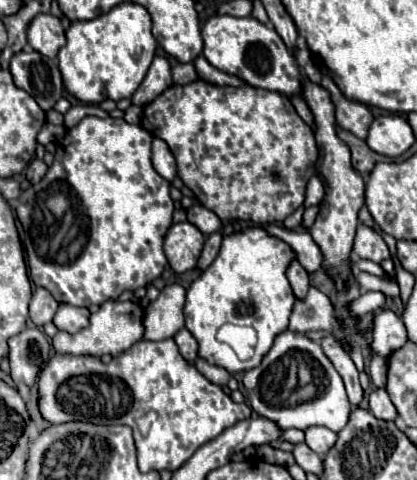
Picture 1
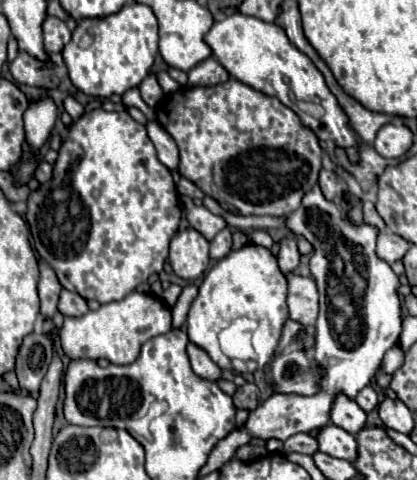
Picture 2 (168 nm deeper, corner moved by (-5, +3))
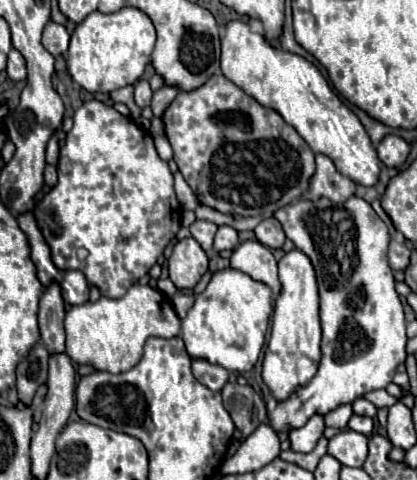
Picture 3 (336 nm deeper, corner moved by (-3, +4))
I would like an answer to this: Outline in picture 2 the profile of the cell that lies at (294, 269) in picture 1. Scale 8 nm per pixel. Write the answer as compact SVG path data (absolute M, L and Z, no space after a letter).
M284 236L280 240L280 252L278 252L278 266L284 274L296 270L300 264L300 252L296 248L296 240L292 236Z

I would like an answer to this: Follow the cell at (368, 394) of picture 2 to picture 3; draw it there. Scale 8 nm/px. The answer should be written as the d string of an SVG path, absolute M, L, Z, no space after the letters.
M360 397L352 403L352 409L356 415L368 415L368 417L376 417L377 408L374 406L374 403L370 403L368 399Z

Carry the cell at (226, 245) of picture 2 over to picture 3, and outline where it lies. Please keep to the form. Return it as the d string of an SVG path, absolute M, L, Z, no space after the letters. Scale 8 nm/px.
M220 227L214 239L214 253L220 253L224 249L234 249L238 245L238 233L232 227Z

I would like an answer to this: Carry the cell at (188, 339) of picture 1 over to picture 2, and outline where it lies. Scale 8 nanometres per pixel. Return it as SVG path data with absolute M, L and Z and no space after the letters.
M188 344L188 358L190 358L192 370L194 370L200 378L210 380L210 382L218 382L218 380L222 378L220 366L216 366L202 348L198 348L198 346L194 346L194 344Z

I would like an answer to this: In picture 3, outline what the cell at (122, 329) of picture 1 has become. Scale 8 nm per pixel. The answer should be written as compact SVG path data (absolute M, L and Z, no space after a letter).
M132 285L122 299L100 297L96 303L84 303L72 307L64 319L66 327L66 355L78 363L90 363L98 371L122 373L132 369L140 357L146 339L152 337L176 337L180 335L180 319L172 307L172 301L158 289Z

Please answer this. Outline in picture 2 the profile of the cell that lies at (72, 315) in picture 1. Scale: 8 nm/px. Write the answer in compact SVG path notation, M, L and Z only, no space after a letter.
M62 290L60 302L58 302L58 310L64 316L84 316L88 312L88 304L80 294L70 292L70 290Z

